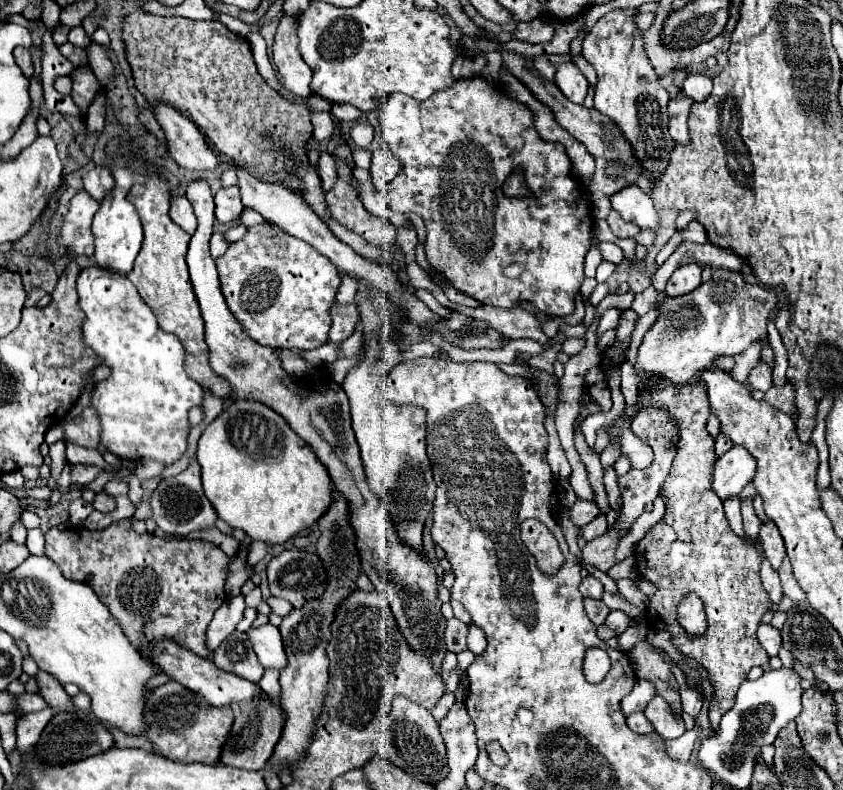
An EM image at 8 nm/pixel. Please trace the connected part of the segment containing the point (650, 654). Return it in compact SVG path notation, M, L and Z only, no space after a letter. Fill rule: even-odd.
M640 641L628 653L630 663L640 679L650 681L656 687L656 693L662 695L676 715L682 715L682 701L680 701L680 687L674 681L670 665L664 661L662 653L654 649L652 643Z

